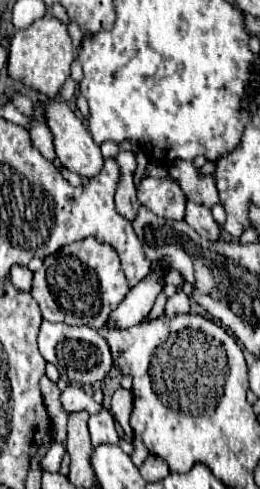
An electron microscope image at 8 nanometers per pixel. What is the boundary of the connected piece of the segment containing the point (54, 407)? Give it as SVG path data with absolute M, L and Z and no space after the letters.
M46 375L40 379L40 391L42 391L42 401L50 413L50 419L58 427L58 435L64 439L64 427L68 421L68 415L62 411L62 401L60 401L60 389L58 385L48 379Z

